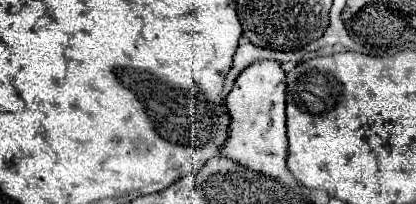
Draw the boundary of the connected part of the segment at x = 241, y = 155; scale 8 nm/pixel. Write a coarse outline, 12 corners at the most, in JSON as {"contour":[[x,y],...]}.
{"contour":[[248,66],[226,96],[222,156],[296,186],[286,74]]}

